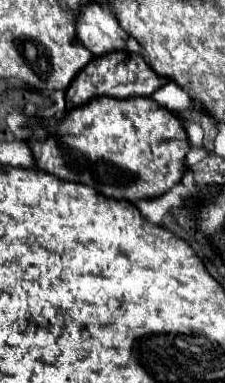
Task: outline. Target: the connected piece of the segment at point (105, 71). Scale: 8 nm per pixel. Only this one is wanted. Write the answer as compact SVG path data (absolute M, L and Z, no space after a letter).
M116 52L116 56L94 58L80 74L74 78L70 88L66 90L66 110L84 106L100 96L110 98L130 98L130 96L152 96L158 88L162 88L168 80L158 76L140 54L136 52Z

